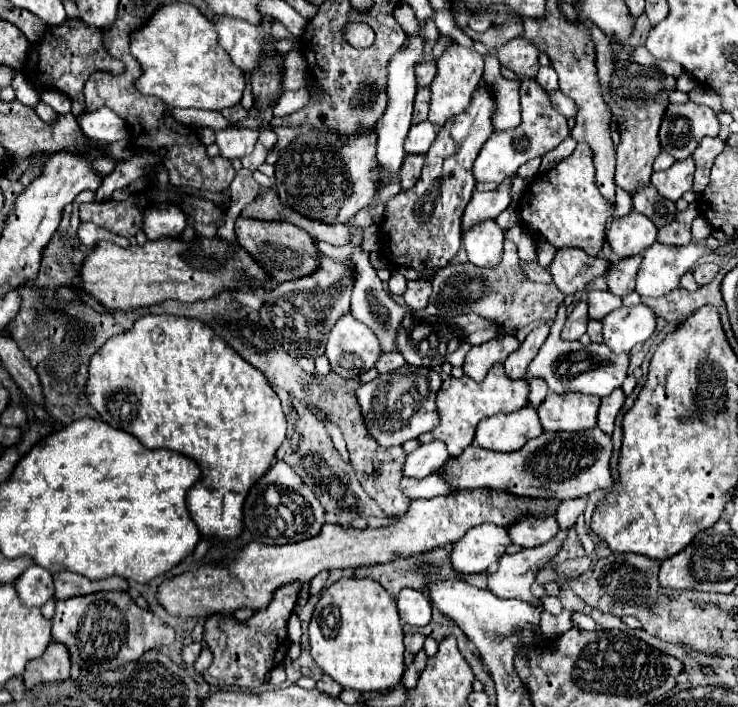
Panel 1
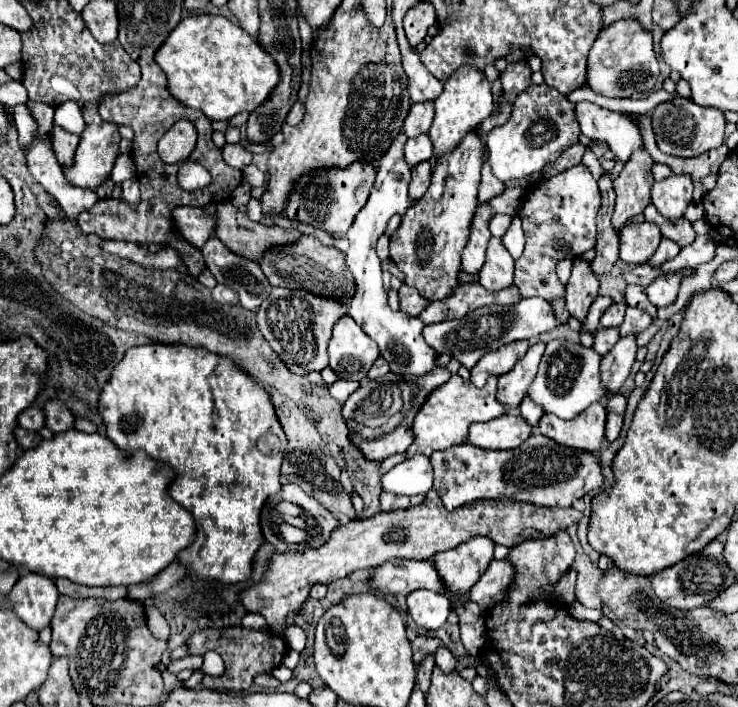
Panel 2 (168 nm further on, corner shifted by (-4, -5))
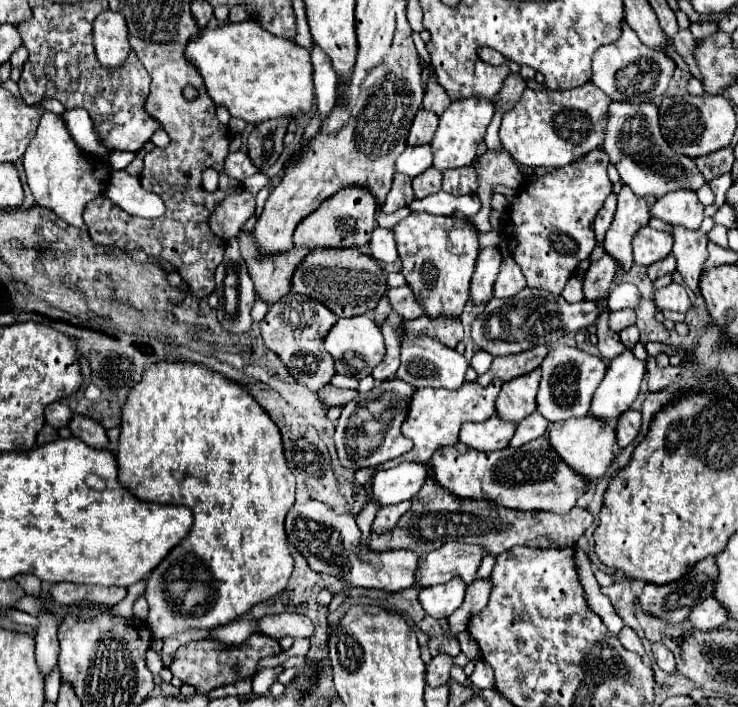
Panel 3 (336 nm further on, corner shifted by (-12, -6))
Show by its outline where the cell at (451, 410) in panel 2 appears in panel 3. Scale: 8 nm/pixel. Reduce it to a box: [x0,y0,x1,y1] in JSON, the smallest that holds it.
[376,380,502,471]

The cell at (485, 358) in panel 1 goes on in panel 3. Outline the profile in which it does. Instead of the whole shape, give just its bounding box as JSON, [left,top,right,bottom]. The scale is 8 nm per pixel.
[478,346,546,386]

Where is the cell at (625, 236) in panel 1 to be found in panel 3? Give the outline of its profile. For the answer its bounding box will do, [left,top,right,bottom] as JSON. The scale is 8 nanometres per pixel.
[632,226,674,266]

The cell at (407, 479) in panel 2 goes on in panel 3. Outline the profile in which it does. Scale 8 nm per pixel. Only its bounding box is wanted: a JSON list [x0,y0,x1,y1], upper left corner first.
[374,462,428,506]

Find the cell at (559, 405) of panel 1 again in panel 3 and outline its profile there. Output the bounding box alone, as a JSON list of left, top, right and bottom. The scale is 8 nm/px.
[548,414,616,482]

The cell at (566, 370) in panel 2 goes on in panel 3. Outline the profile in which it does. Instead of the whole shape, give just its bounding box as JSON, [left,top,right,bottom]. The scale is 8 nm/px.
[536,344,606,422]

